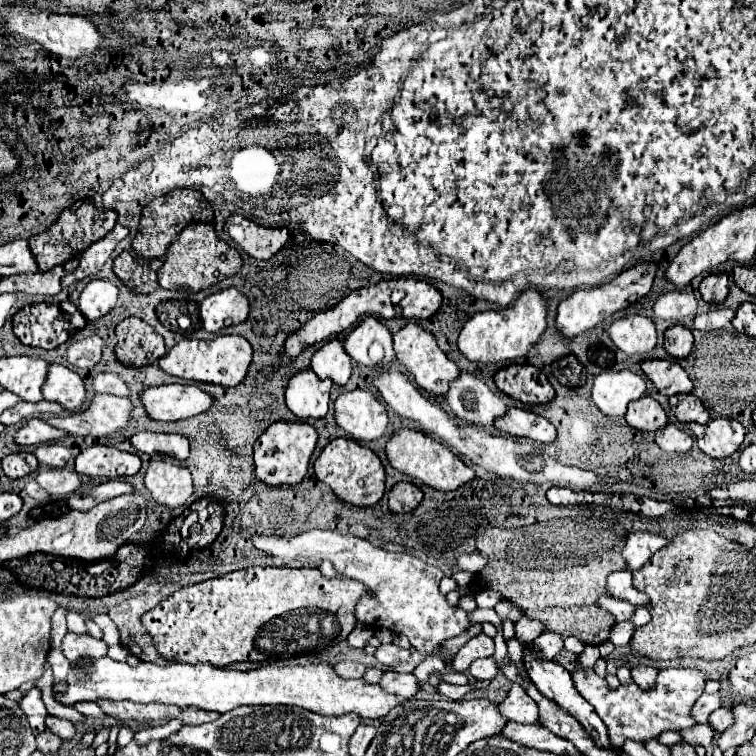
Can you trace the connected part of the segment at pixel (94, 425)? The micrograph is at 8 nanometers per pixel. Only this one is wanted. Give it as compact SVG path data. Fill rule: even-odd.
M96 395L88 409L64 417L50 417L48 423L72 435L108 437L124 429L130 421L132 401L116 395Z

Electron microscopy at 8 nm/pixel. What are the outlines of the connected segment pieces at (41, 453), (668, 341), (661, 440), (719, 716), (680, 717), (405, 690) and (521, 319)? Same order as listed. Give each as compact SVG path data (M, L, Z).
M52 443L52 445L40 445L34 451L34 455L40 461L40 465L46 465L46 467L64 467L68 463L68 459L70 459L70 449L64 447L64 445Z
M676 325L676 327L670 327L664 335L664 349L674 357L674 359L684 359L690 355L694 347L694 337L692 337L692 331L682 327L682 325Z
M668 423L664 429L656 431L654 441L666 453L688 453L692 447L692 437L672 423Z
M726 707L716 709L716 713L712 713L712 715L708 717L708 725L710 725L716 733L722 733L724 729L728 729L728 727L732 725L732 713L730 713L730 709L726 709Z
M576 669L572 673L574 685L580 695L592 703L598 717L602 717L604 725L608 727L608 735L612 747L622 747L624 739L634 739L644 743L646 739L654 739L662 731L678 731L684 727L692 727L694 719L690 717L690 709L694 701L702 695L704 681L708 679L704 671L698 669L664 669L658 673L656 687L652 691L642 691L634 681L628 685L620 685L618 689L608 689L606 679L598 677L594 669L582 671Z
M384 671L382 679L378 683L384 691L396 693L400 699L412 699L418 693L418 679L414 675Z
M528 289L520 299L502 311L484 311L468 319L458 337L460 353L472 363L510 363L524 357L546 329L546 301L544 297Z

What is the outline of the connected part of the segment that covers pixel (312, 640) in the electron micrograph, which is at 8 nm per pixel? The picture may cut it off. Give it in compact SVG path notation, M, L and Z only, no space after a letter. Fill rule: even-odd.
M250 567L250 569L240 569L240 571L232 571L228 575L222 575L222 577L214 577L214 579L208 579L208 581L202 581L202 583L196 583L196 585L190 585L190 587L182 587L178 591L174 591L172 595L168 595L164 601L160 601L160 605L156 605L154 609L150 609L148 613L144 613L142 617L142 625L146 627L148 635L152 637L154 641L154 647L156 651L168 659L168 661L180 661L180 663L212 663L216 667L224 667L228 663L234 663L234 661L272 661L272 659L290 659L290 657L296 657L296 655L306 655L306 653L312 653L312 651L318 651L320 647L330 647L330 645L336 645L340 641L344 641L350 631L354 629L356 625L356 617L354 617L354 607L356 607L356 601L360 599L360 595L364 595L366 587L354 579L346 579L346 577L334 577L334 579L324 579L320 575L318 569L308 569L308 567L302 567L302 569L290 569L290 567ZM284 605L290 605L290 613L284 613Z

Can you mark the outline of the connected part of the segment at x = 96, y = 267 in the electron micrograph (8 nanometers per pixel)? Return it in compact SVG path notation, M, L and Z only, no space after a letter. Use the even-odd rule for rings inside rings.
M118 223L106 237L102 237L102 239L96 241L96 243L92 243L92 245L80 255L80 265L62 279L64 287L72 285L74 281L80 281L80 279L84 279L84 277L90 277L88 271L100 271L102 265L106 263L106 259L112 255L114 247L116 247L126 235L128 235L128 229Z

